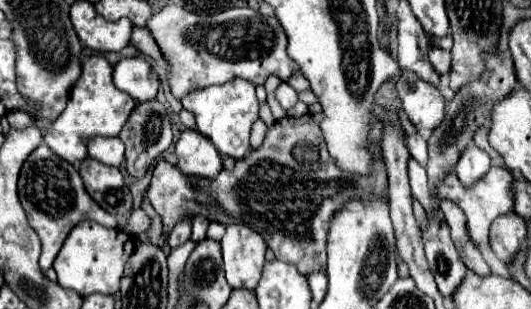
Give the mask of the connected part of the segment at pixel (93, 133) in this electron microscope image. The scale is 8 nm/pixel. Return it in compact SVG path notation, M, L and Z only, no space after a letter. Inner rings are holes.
M91 55L83 63L81 77L77 79L77 83L71 89L67 107L51 123L51 127L45 131L45 145L53 153L63 157L65 161L69 161L69 163L81 161L85 157L85 145L91 137L119 135L119 131L121 131L123 123L127 121L131 109L135 107L135 101L131 97L127 97L127 93L123 93L121 89L117 89L113 85L111 75L113 75L111 63L103 55Z

